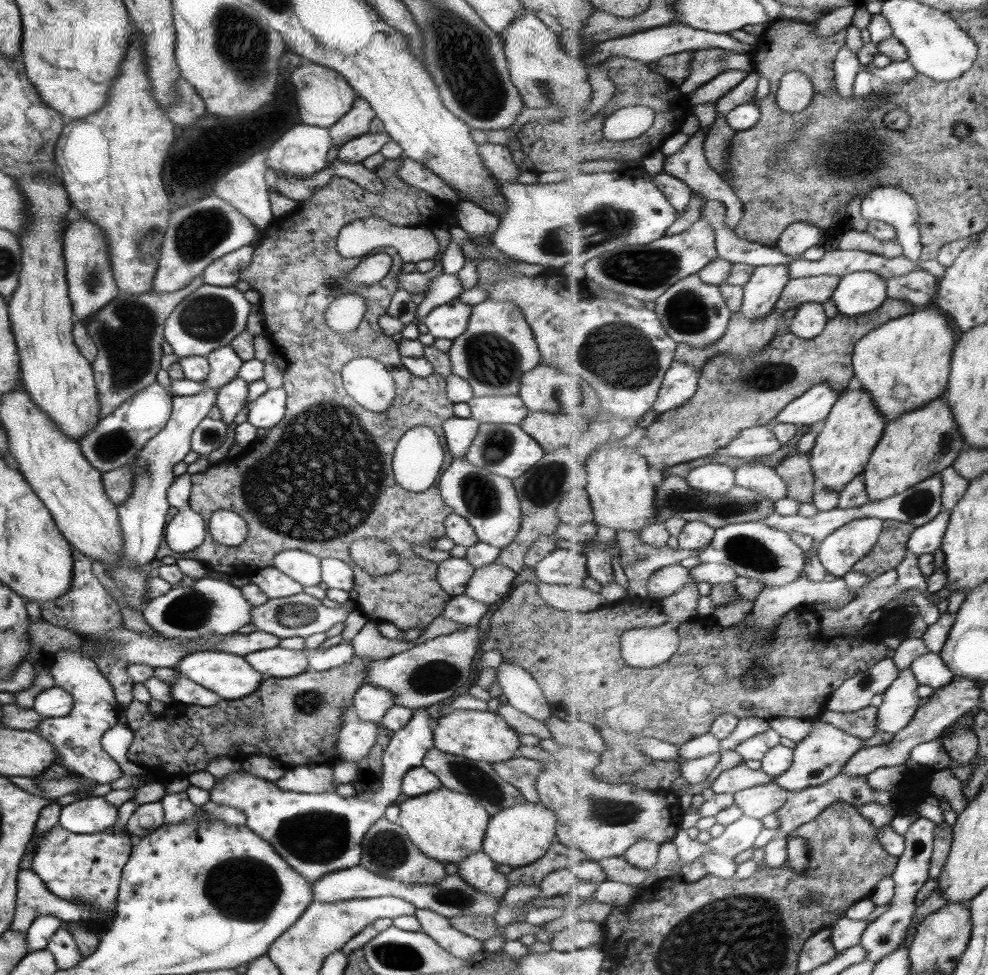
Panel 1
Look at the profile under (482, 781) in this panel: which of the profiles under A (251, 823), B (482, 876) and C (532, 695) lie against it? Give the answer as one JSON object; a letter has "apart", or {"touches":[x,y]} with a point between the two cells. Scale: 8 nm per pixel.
{"A":{"touches":[424,755]},"B":"apart","C":"apart"}

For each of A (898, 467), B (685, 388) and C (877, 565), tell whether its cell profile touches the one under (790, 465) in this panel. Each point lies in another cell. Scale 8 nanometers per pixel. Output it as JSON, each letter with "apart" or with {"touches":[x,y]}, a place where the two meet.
{"A":"apart","B":"apart","C":"apart"}

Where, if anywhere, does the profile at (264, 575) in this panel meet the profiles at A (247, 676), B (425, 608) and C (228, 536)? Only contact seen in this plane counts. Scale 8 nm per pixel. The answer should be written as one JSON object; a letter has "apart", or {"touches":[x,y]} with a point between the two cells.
{"A":"apart","B":{"touches":[259,568]},"C":"apart"}

